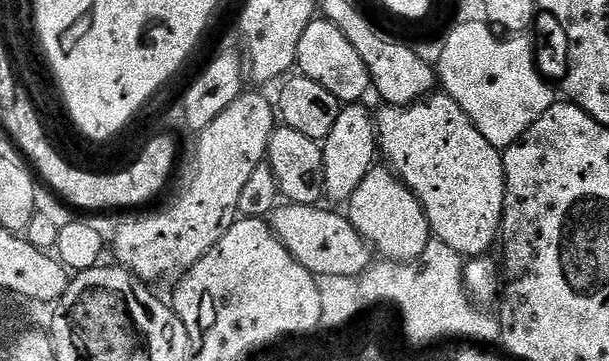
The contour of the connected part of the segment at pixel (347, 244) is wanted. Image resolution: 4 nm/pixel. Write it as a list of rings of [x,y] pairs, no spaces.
[[[282,203],[271,217],[273,232],[283,246],[306,270],[318,278],[332,276],[360,277],[371,263],[371,249],[366,240],[351,226],[348,215],[328,212],[322,206]]]

